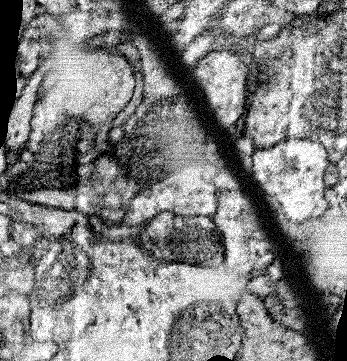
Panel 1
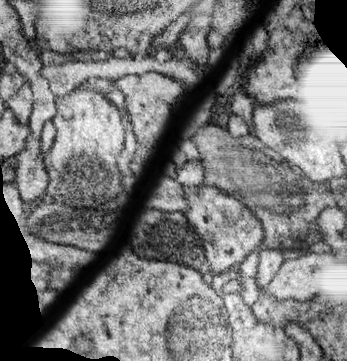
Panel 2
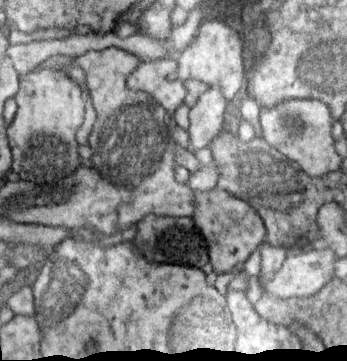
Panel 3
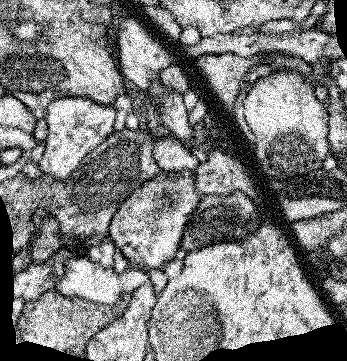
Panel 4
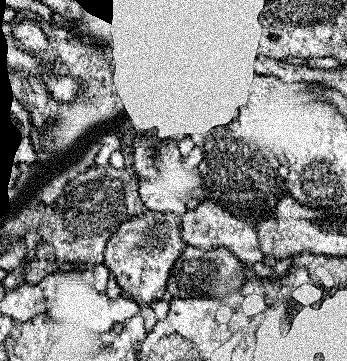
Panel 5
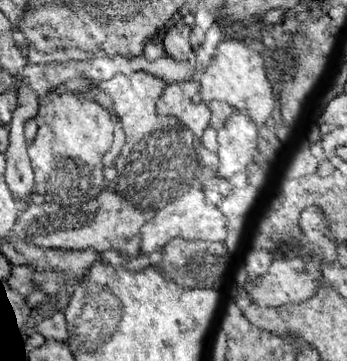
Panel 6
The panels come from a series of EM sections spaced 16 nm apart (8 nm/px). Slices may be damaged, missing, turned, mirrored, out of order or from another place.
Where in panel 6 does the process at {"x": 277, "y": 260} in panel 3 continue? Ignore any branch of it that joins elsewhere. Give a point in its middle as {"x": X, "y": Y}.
{"x": 257, "y": 261}

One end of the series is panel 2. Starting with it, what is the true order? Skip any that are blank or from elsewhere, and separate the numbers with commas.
2, 3, 6, 1, 4, 5

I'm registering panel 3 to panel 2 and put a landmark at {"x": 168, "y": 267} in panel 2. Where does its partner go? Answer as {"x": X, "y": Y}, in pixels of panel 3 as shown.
{"x": 175, "y": 268}

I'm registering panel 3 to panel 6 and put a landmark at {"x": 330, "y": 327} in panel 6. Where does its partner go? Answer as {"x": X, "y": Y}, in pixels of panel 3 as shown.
{"x": 336, "y": 318}

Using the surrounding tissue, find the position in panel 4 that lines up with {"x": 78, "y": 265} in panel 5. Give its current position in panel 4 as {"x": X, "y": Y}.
{"x": 84, "y": 240}

